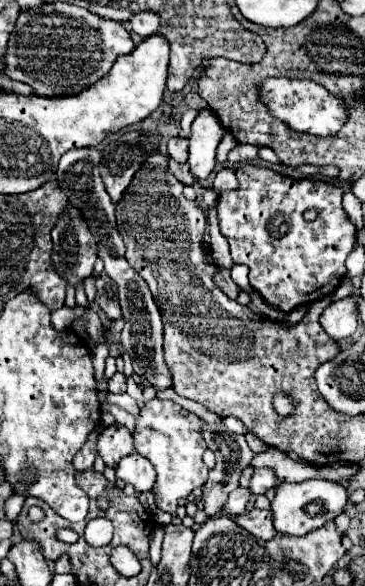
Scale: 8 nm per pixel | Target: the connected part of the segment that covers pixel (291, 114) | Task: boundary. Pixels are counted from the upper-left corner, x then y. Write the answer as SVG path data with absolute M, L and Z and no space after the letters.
M271 77L261 85L261 101L269 107L269 111L285 121L291 129L311 133L311 135L333 135L341 129L347 119L347 109L343 99L331 95L325 87L309 79L285 79L285 77Z

